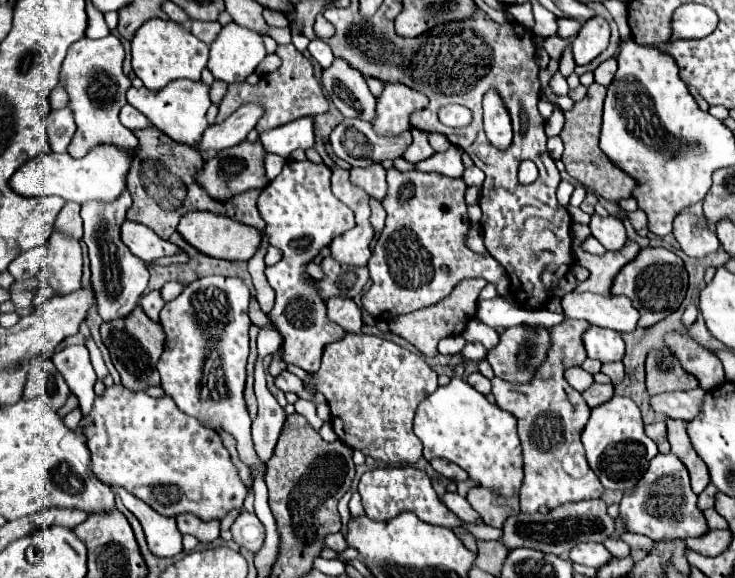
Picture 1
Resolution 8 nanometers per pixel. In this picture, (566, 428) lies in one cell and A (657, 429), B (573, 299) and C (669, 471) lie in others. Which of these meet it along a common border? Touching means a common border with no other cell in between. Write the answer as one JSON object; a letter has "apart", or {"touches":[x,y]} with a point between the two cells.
{"A":"apart","B":{"touches":[580,319]},"C":"apart"}

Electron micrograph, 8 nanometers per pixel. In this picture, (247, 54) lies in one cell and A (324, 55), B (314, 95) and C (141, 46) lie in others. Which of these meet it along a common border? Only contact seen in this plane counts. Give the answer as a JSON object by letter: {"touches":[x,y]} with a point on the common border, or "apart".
{"A":"apart","B":{"touches":[238,82]},"C":{"touches":[208,56]}}

